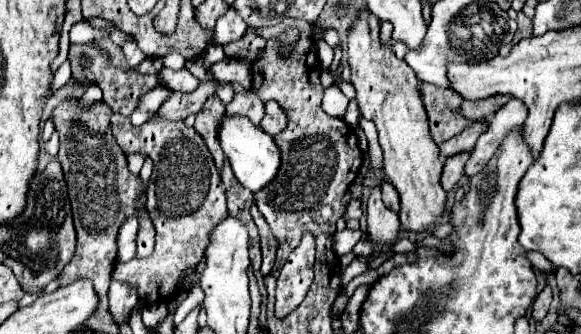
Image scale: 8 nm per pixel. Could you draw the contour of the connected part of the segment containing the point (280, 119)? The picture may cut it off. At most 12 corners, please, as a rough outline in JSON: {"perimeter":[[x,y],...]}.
{"perimeter":[[274,100],[266,102],[260,128],[276,136],[286,128],[286,110]]}

